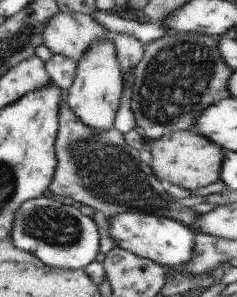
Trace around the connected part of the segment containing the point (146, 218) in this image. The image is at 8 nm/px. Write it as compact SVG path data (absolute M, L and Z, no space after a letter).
M121 212L109 218L111 236L117 247L138 253L166 266L185 266L195 258L197 235L181 220L156 216L147 212Z

